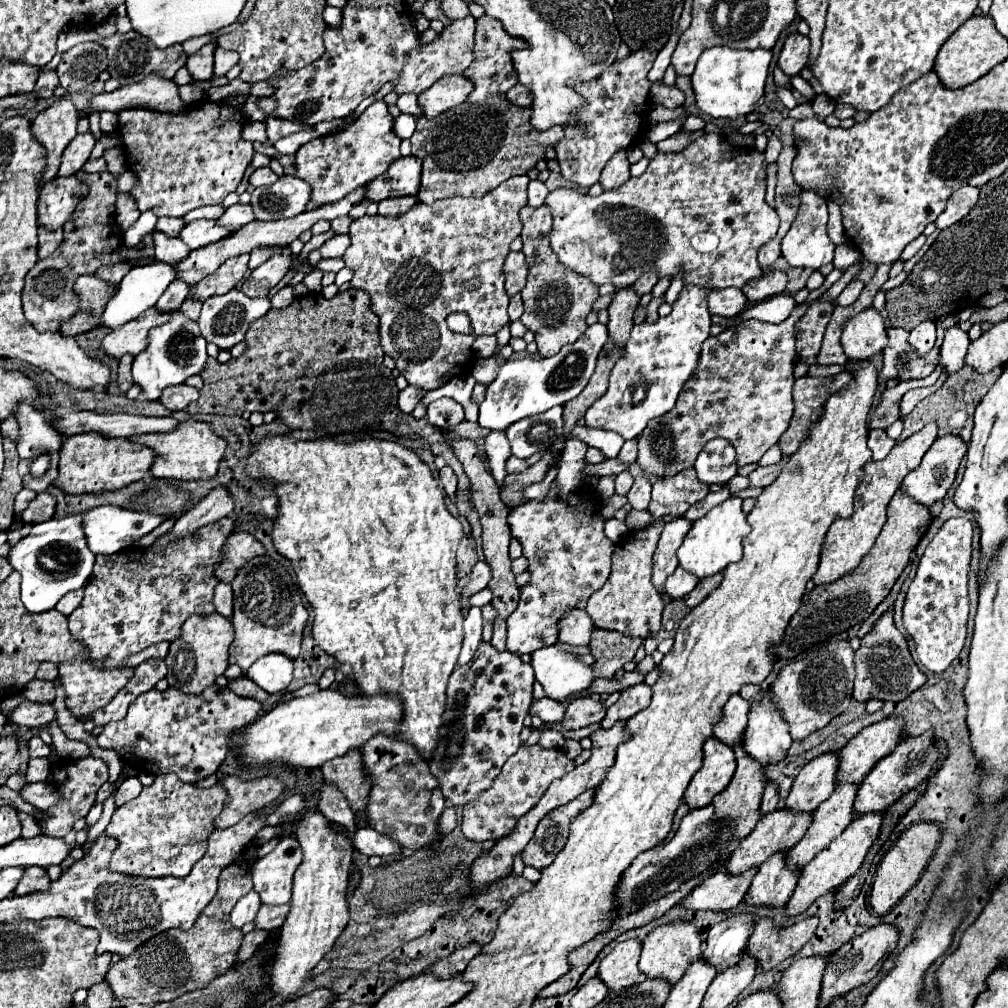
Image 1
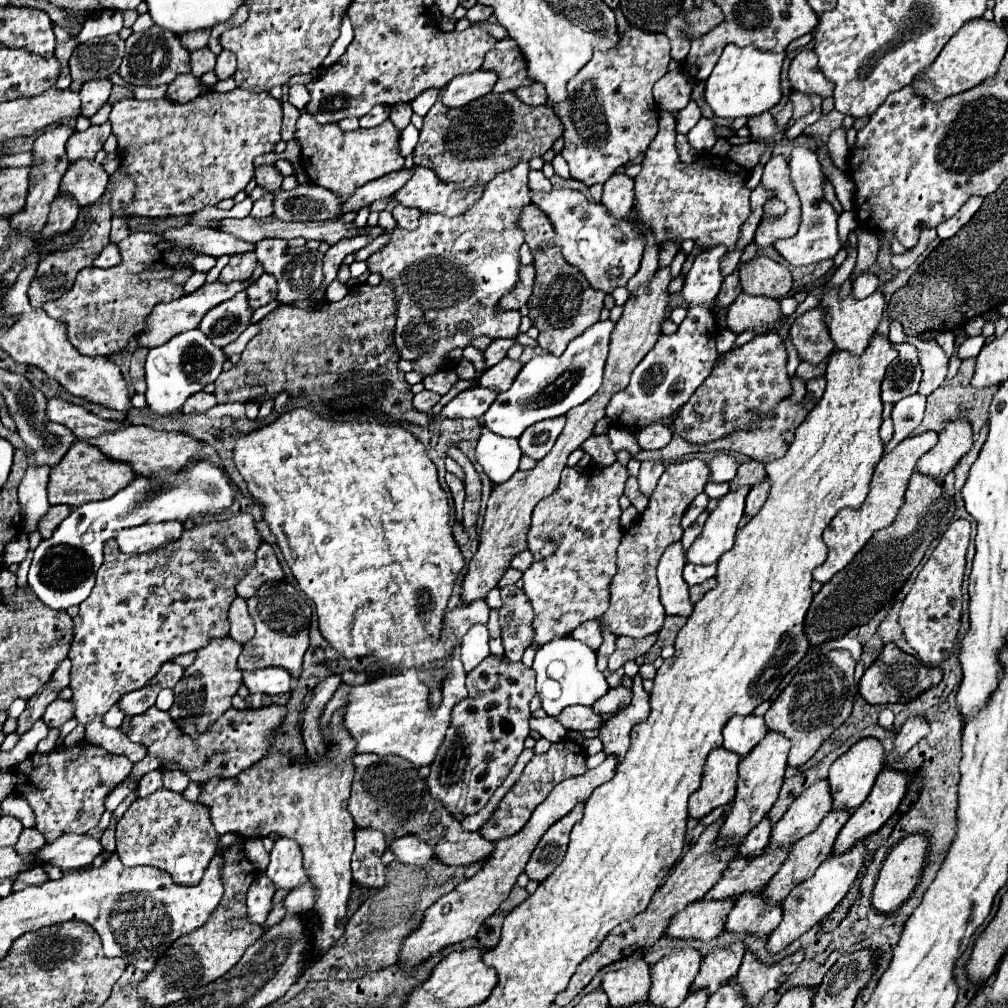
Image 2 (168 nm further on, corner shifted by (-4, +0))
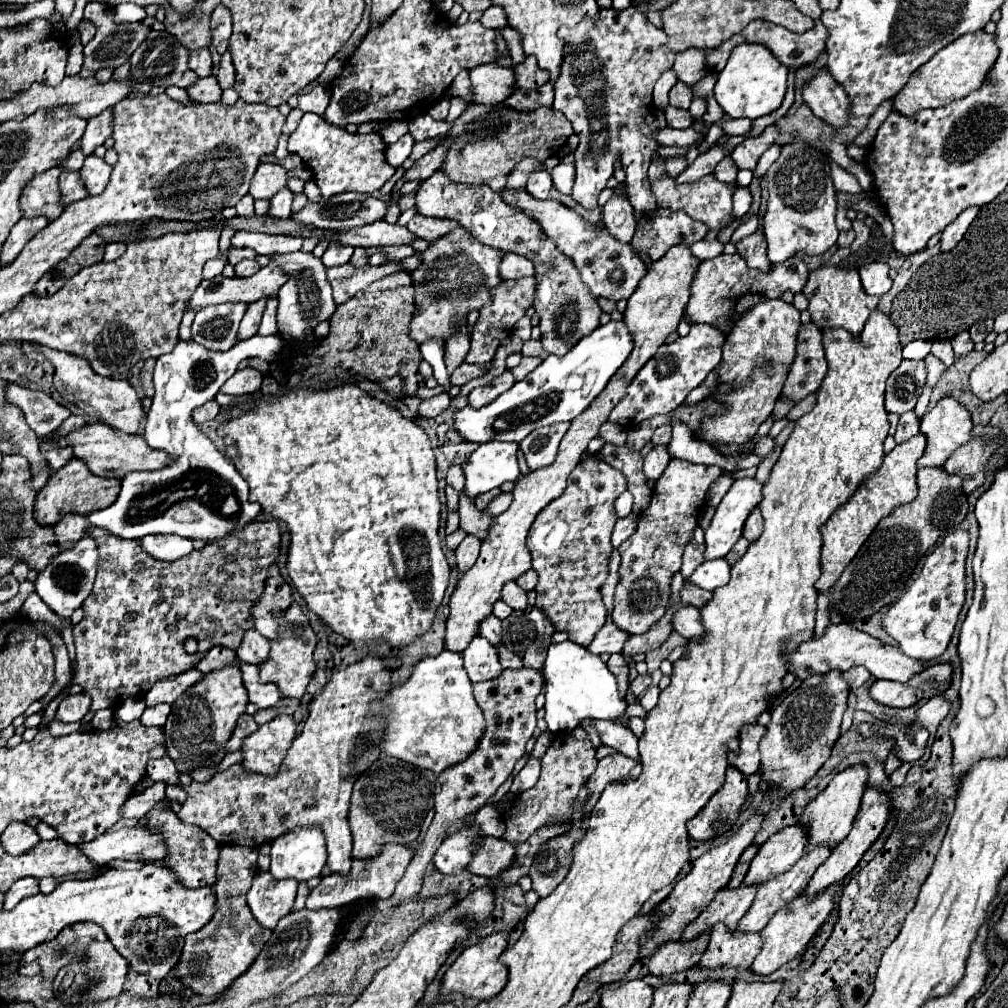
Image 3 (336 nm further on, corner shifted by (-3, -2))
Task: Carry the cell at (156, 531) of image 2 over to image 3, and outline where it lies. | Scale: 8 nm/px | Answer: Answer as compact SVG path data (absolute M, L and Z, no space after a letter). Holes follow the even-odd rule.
M145 536L143 550L157 560L175 562L193 552L193 542L179 536Z

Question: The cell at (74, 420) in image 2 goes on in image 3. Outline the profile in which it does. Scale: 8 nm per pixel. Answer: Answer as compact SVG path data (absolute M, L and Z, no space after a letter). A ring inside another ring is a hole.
M15 382L7 384L5 398L9 404L23 412L25 422L39 438L55 432L71 416L71 412L65 406L57 404L49 394L33 392Z

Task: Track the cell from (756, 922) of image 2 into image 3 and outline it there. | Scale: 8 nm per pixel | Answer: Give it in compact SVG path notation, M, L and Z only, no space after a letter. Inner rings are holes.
M723 924L715 926L711 930L711 940L709 940L709 946L707 950L703 952L701 956L701 962L699 966L701 968L723 968L723 966L729 966L729 968L749 968L755 960L755 956L759 954L761 950L761 938L759 934L739 934L739 932L731 932L727 930Z

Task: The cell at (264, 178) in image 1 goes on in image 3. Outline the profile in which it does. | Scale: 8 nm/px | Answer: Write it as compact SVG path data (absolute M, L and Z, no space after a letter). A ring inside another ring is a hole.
M259 164L249 194L259 200L271 200L287 182L287 172L279 164Z

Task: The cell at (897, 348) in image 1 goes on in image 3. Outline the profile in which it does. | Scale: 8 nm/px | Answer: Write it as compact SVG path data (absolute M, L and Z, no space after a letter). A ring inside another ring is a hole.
M903 360L901 366L887 380L887 392L885 392L887 412L901 416L913 410L917 404L917 398L921 396L925 380L927 380L925 362Z

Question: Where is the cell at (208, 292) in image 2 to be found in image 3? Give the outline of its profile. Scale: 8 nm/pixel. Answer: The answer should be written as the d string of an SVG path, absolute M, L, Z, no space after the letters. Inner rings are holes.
M269 260L265 268L249 278L225 278L215 276L213 280L203 280L189 300L189 308L205 308L209 304L223 302L257 302L259 298L269 298L277 294L279 286L287 282L287 272L277 266L275 260Z

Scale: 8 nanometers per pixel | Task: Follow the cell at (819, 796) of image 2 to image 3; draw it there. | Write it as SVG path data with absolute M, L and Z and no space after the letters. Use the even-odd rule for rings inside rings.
M801 824L789 826L769 838L751 860L743 884L765 884L767 880L787 872L803 854L807 846L807 830Z

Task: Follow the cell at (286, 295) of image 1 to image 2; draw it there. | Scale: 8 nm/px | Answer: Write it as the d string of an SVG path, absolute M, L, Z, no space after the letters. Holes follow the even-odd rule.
M268 238L268 240L260 240L256 244L256 256L258 262L264 266L264 270L272 276L276 276L278 280L278 300L282 304L290 304L296 300L304 300L308 298L322 282L322 254L318 250L310 250L310 248L290 248L284 240L278 238Z

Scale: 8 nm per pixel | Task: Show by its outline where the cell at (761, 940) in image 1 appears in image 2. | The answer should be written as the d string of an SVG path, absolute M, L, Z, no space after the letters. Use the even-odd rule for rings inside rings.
M804 948L796 950L792 956L786 956L776 964L764 964L756 958L754 952L748 950L736 974L736 982L742 986L746 1004L754 1006L762 1000L762 996L768 990L778 988L786 980L786 976L798 968L802 958L804 958Z

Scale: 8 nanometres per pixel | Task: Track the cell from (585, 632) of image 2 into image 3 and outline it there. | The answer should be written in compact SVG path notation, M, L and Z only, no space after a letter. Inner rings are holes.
M609 616L607 622L605 622L605 626L601 628L601 632L587 646L587 650L593 652L593 654L603 654L603 652L615 654L615 652L621 652L623 650L627 638L629 638L629 634L625 630L619 630L619 626L615 626L615 622Z

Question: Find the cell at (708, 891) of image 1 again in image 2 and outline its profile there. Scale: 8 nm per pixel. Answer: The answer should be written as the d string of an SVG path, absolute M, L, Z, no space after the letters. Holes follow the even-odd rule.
M696 900L696 904L672 916L666 934L676 938L700 938L704 942L712 940L724 930L724 920L734 902L736 900Z

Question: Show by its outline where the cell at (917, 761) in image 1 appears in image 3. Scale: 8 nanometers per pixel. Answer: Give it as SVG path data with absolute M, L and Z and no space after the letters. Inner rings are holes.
M867 788L865 794L863 794L863 798L861 798L861 808L857 812L853 830L849 832L849 836L835 850L831 850L831 856L817 868L817 872L813 874L809 886L805 888L803 894L805 896L819 896L825 890L825 886L841 882L857 866L857 862L867 852L867 848L879 838L879 834L881 834L887 818L889 818L889 798L887 798L887 794L881 792L881 790L877 790L877 788Z

